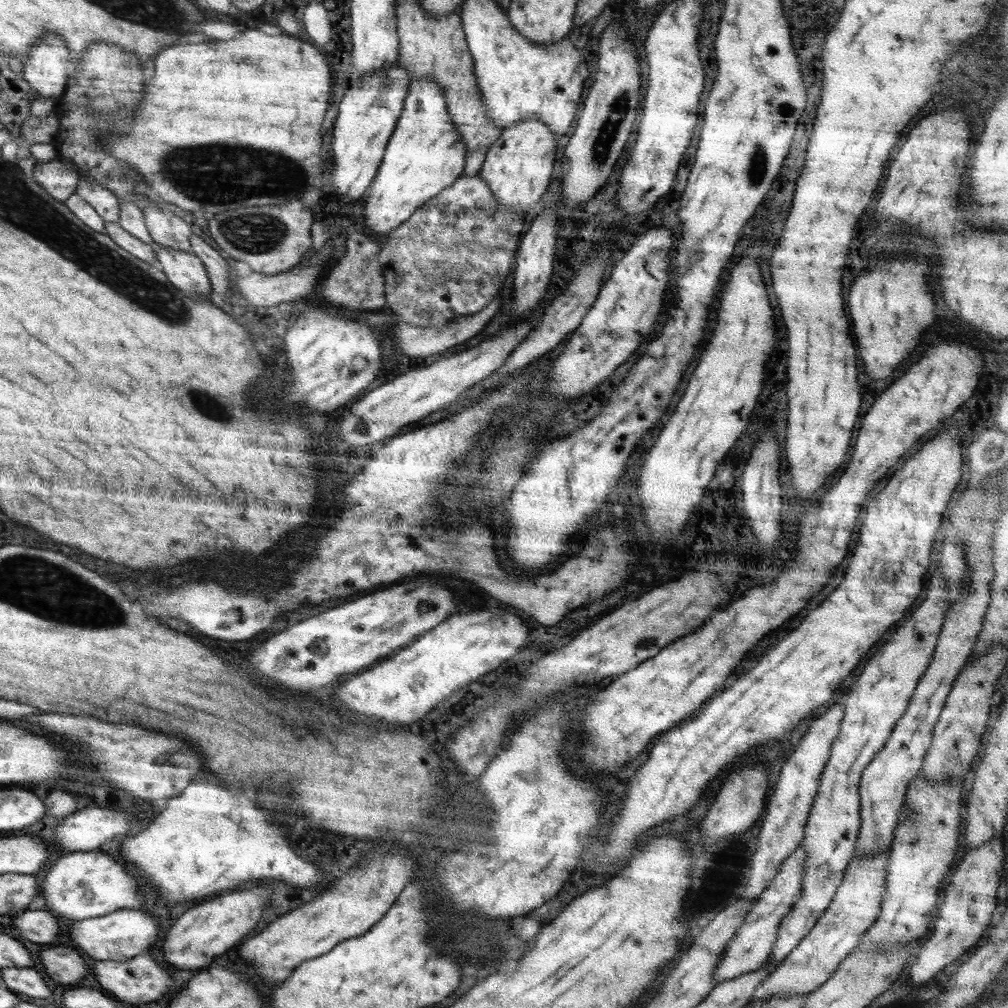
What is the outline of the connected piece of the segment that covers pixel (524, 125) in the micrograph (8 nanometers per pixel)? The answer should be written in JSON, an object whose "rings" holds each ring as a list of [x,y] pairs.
{"rings":[[[536,116],[524,118],[514,126],[504,128],[488,150],[478,175],[488,184],[500,205],[524,213],[541,200],[552,178],[556,155],[557,138],[549,130]]]}

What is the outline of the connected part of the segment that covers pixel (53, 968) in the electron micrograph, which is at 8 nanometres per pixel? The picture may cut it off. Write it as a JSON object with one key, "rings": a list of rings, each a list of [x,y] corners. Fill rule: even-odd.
{"rings":[[[68,943],[66,946],[68,948],[58,946],[40,954],[44,974],[48,974],[48,978],[50,977],[53,982],[62,982],[62,984],[78,982],[78,980],[82,983],[89,981],[90,970],[86,966],[84,956],[78,954],[76,948],[70,948]]]}

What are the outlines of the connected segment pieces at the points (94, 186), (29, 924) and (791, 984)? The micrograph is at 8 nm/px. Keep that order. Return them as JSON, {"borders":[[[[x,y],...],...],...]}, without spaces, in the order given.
{"borders":[[[[80,179],[76,194],[79,194],[80,198],[88,202],[90,206],[93,206],[104,222],[118,222],[120,202],[110,189],[96,183],[96,181]]],[[[40,908],[24,909],[17,912],[22,912],[22,914],[18,914],[16,920],[12,922],[16,928],[15,935],[20,934],[38,944],[54,942],[60,936],[66,935],[66,932],[62,932],[62,922],[56,916],[52,916],[50,912],[44,912]]],[[[890,848],[876,856],[860,856],[850,860],[843,880],[824,914],[815,922],[812,930],[792,949],[792,952],[770,972],[765,982],[752,995],[754,1000],[790,998],[796,994],[809,994],[825,980],[828,980],[838,965],[860,944],[862,935],[876,921],[882,899],[884,899],[884,879],[890,860]]]]}

